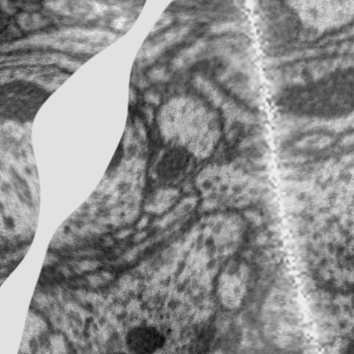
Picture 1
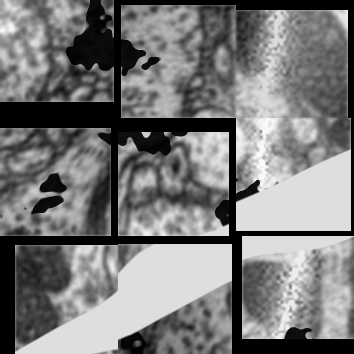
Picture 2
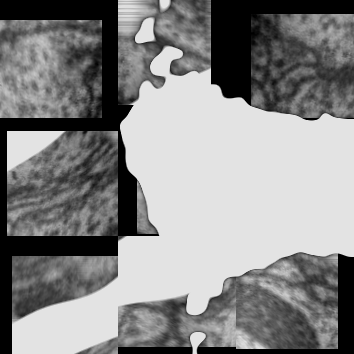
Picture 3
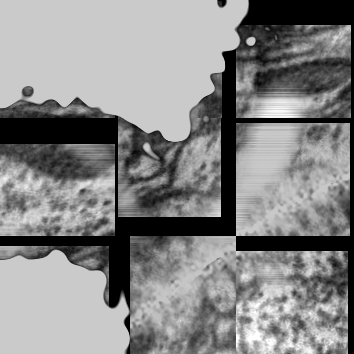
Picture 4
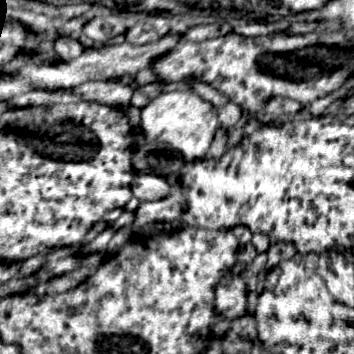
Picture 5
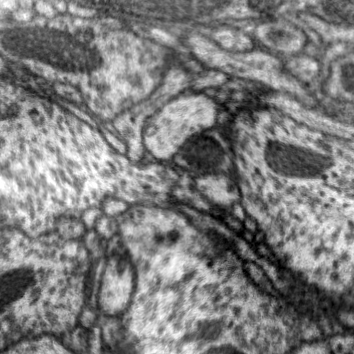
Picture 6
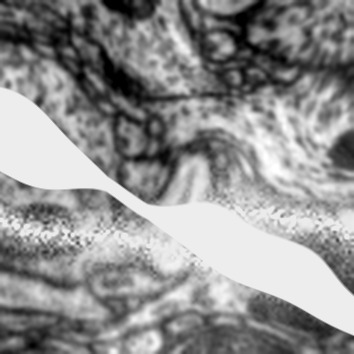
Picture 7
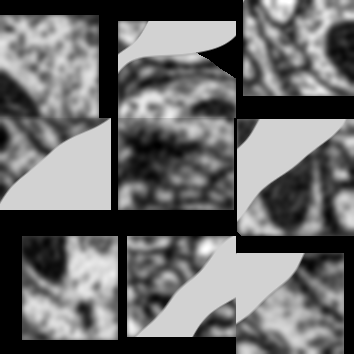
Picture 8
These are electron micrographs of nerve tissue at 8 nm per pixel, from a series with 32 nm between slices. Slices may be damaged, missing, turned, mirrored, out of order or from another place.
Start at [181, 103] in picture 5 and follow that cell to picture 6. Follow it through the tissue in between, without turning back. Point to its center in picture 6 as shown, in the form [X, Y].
[185, 117]

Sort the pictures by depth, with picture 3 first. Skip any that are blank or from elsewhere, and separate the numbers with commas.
3, 8, 7, 2, 4, 5, 1, 6

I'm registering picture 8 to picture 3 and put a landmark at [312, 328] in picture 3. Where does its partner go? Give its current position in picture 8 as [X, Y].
[326, 43]

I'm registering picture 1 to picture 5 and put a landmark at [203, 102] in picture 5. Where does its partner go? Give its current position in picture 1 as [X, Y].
[210, 108]

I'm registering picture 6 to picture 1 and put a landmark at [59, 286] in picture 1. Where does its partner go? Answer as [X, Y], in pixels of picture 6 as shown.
[289, 308]

